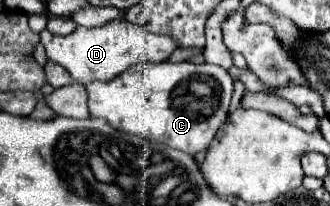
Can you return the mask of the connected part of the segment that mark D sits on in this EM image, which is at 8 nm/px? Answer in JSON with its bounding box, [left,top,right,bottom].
[40,19,176,83]

